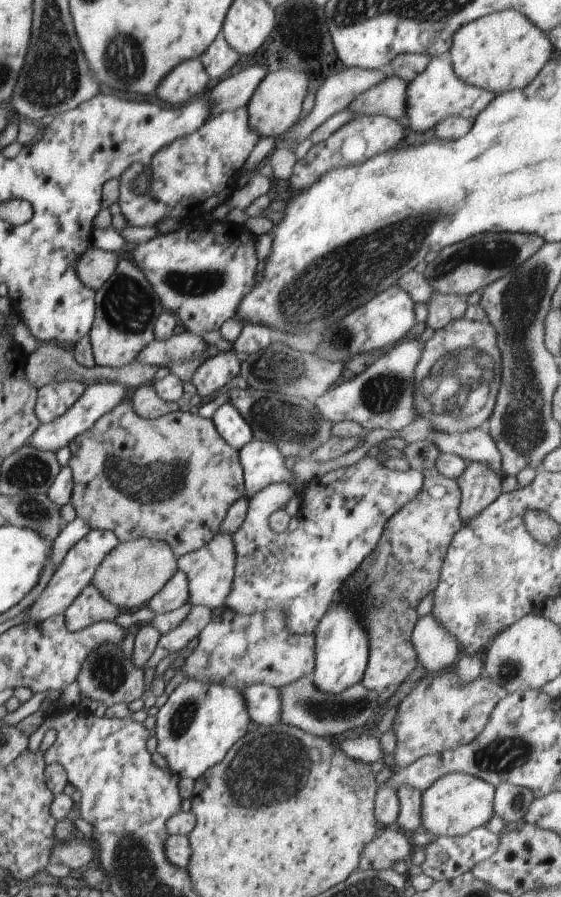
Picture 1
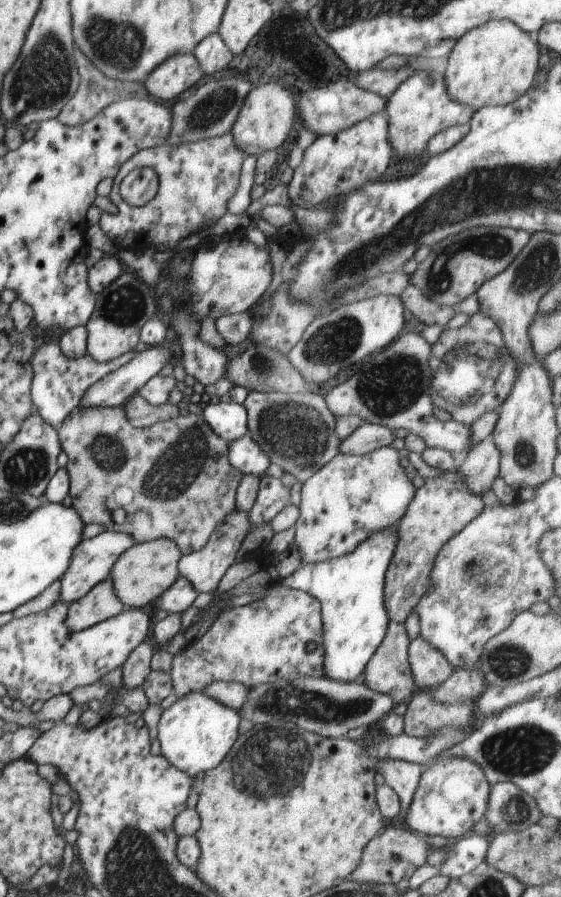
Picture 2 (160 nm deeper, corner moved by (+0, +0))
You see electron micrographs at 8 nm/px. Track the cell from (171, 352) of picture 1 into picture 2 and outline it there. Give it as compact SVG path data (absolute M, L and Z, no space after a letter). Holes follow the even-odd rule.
M42 343L34 351L31 358L33 377L31 380L31 401L34 410L44 419L44 422L53 426L56 430L62 421L80 402L86 391L94 386L107 374L118 370L121 366L129 363L138 353L133 350L108 362L98 362L86 353L81 357L67 357L59 347L59 344Z

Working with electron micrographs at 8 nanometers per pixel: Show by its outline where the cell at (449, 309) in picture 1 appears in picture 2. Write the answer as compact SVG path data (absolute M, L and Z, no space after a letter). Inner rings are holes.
M408 285L401 292L404 308L410 310L413 316L425 325L440 325L446 328L446 323L453 317L454 310L446 305L439 305L426 298L422 291L414 285Z

